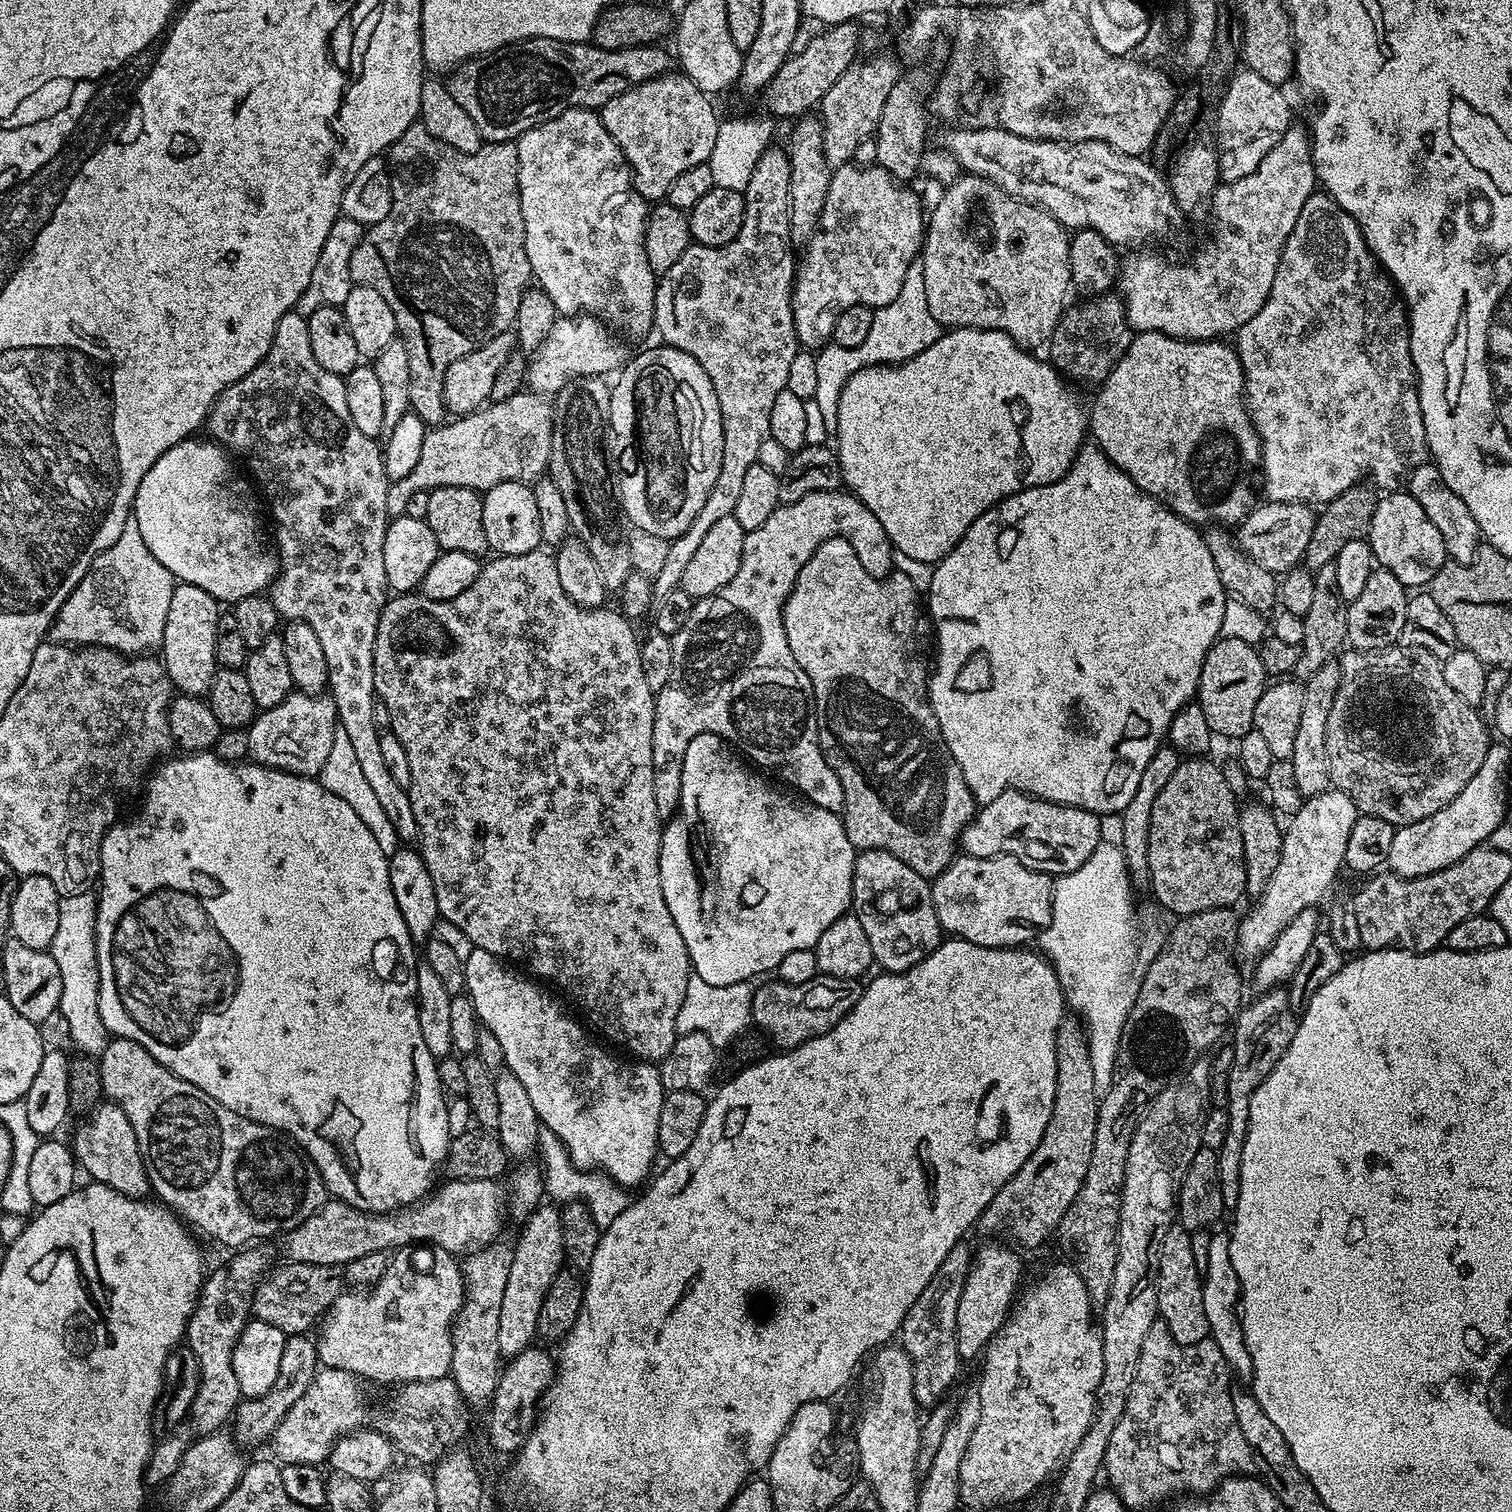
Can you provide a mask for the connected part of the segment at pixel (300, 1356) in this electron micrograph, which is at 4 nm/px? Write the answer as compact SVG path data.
M308 1334L287 1337L282 1346L282 1363L278 1365L278 1378L274 1386L262 1396L241 1399L240 1405L236 1408L230 1432L237 1445L244 1450L256 1448L259 1444L267 1445L279 1423L286 1418L286 1412L290 1410L290 1406L305 1393L317 1371L315 1339Z

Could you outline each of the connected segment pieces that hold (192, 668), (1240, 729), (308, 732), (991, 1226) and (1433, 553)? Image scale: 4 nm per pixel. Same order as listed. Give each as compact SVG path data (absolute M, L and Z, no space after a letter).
M177 583L176 589L170 594L170 611L166 613L164 641L161 642L159 651L162 653L166 674L177 693L207 697L218 667L214 642L222 615L220 608L218 601L199 586Z
M1221 636L1202 662L1202 674L1196 687L1195 699L1206 714L1210 730L1217 736L1239 738L1253 729L1254 709L1262 698L1270 677L1262 666L1259 647L1238 638Z
M293 690L278 706L263 709L248 725L248 756L267 768L277 768L295 776L319 777L330 756L330 746L338 731L336 704L326 694Z
M1066 1018L1056 1031L1054 1110L1042 1134L1042 1142L1034 1146L1034 1154L1022 1162L1010 1182L1006 1182L990 1206L986 1206L978 1221L979 1227L984 1227L992 1238L999 1237L996 1236L999 1232L1013 1236L1021 1249L1036 1248L1047 1236L1051 1237L1062 1222L1062 1214L1070 1210L1086 1178L1086 1170L1090 1170L1090 1154L1094 1154L1094 1134L1099 1117L1100 1105L1094 1090L1094 1070L1084 1025L1079 1019Z
M1400 490L1389 491L1377 499L1366 539L1379 567L1394 574L1408 590L1420 590L1431 585L1434 574L1438 574L1449 557L1442 536L1422 506L1407 490L1396 491Z

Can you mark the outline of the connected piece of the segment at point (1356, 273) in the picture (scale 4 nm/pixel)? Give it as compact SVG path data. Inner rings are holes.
M1317 190L1313 192L1310 198L1306 198L1306 206L1302 206L1302 214L1298 214L1298 222L1294 226L1294 230L1290 234L1290 238L1286 242L1286 246L1280 255L1278 262L1278 270L1274 274L1274 286L1270 286L1270 294L1266 298L1266 302L1262 306L1262 310L1258 310L1258 314L1254 314L1254 318L1250 318L1250 322L1246 322L1246 326L1242 326L1239 332L1234 336L1234 347L1240 355L1242 362L1242 370L1244 371L1244 383L1246 385L1246 403L1248 405L1248 417L1252 420L1252 425L1256 427L1256 432L1260 436L1260 462L1262 465L1262 492L1271 502L1312 502L1312 499L1320 500L1319 502L1327 502L1333 500L1338 494L1342 494L1346 490L1350 490L1354 485L1367 481L1368 472L1384 487L1384 490L1391 489L1393 486L1405 479L1413 468L1425 463L1428 456L1428 443L1426 442L1426 426L1422 426L1422 406L1420 405L1420 395L1416 389L1416 371L1412 365L1412 355L1410 354L1410 334L1408 333L1408 309L1404 302L1404 297L1400 294L1400 289L1392 281L1391 276L1384 271L1384 267L1376 260L1376 255L1368 248L1368 243L1364 241L1364 230L1358 226L1358 222L1354 218L1350 218L1350 214L1346 214L1346 210L1342 210L1342 206L1338 206L1338 202L1334 202L1332 197L1323 191Z

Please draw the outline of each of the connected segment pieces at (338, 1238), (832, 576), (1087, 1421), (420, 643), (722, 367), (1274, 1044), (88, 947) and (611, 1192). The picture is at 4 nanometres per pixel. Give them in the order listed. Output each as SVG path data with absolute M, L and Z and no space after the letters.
M452 1178L447 1182L423 1200L407 1208L397 1208L395 1212L363 1212L341 1200L325 1199L320 1211L283 1237L284 1252L288 1255L285 1257L297 1264L334 1267L354 1262L354 1258L366 1258L366 1254L387 1253L388 1248L404 1248L407 1244L432 1244L433 1249L471 1254L493 1243L501 1235L500 1227L506 1217L505 1185L496 1180Z
M832 536L818 546L818 550L810 558L810 562L801 566L794 586L784 600L784 629L786 630L786 642L790 642L790 654L794 654L798 666L802 666L802 670L806 670L806 674L810 678L812 698L816 702L818 742L830 770L834 770L834 774L838 774L838 778L842 782L842 794L844 795L842 819L850 842L857 850L865 848L886 850L890 854L894 854L894 858L906 862L906 866L910 866L910 870L923 876L929 878L941 876L956 859L960 835L964 833L965 826L976 815L978 805L972 796L970 786L966 786L966 778L962 778L962 770L958 766L958 762L950 754L950 750L942 738L938 718L934 718L932 703L928 701L930 637L933 635L934 625L926 615L921 593L920 596L916 593L915 582L906 573L899 572L899 570L893 571L883 578L873 574L856 552L856 545L851 544L842 536Z
M1063 1262L1053 1272L1048 1272L1028 1293L1019 1297L1018 1303L1008 1313L1008 1321L994 1334L987 1348L982 1353L984 1360L984 1373L980 1376L980 1417L978 1426L974 1430L974 1438L970 1438L970 1446L966 1446L966 1454L962 1458L960 1467L960 1504L969 1504L972 1508L992 1508L995 1504L1004 1504L1007 1500L1029 1499L1048 1479L1051 1481L1054 1474L1059 1473L1068 1461L1068 1456L1082 1442L1088 1427L1096 1418L1096 1391L1102 1382L1102 1338L1097 1321L1094 1319L1094 1305L1082 1278L1076 1273L1071 1263Z
M548 550L493 555L493 560L481 567L478 578L458 598L427 600L422 594L393 595L378 618L378 634L374 638L376 699L390 710L390 731L406 746L406 758L410 758L408 797L420 831L418 851L426 862L426 870L430 870L430 878L434 878L439 919L458 926L473 948L486 950L513 965L525 964L533 977L557 984L572 996L602 1035L629 1048L636 1055L633 1057L644 1062L663 1062L678 1035L678 1010L682 1010L686 982L693 971L686 942L682 942L682 934L678 934L678 926L670 918L670 906L662 898L662 821L658 802L654 802L652 745L656 693L646 683L646 674L642 674L642 640L632 629L633 621L615 607L583 608L575 604L562 590L555 555L544 551Z
M769 146L765 149L762 158L758 158L758 166L754 166L754 174L750 174L750 182L744 188L744 217L742 218L742 230L738 230L738 238L734 238L734 242L730 242L726 246L718 246L717 248L693 243L691 248L684 251L682 258L678 258L678 262L674 262L674 266L670 266L670 270L663 272L656 285L656 301L654 302L655 331L657 333L660 331L660 336L664 339L661 341L667 347L677 348L686 354L690 354L690 358L694 358L694 362L698 362L698 366L702 366L702 370L706 370L706 374L714 386L714 394L718 394L718 406L722 410L722 434L724 435L724 441L722 442L722 470L718 470L718 478L714 481L710 494L706 494L706 503L703 504L702 510L698 510L698 514L694 514L694 522L690 522L688 529L680 536L675 536L669 543L665 564L658 574L652 578L652 600L656 604L679 587L682 573L686 570L687 563L690 562L695 551L698 550L702 537L720 519L732 515L734 506L738 506L738 498L746 479L746 470L750 470L750 466L757 463L758 450L762 447L762 442L766 442L769 435L770 406L774 406L774 398L778 398L778 394L782 394L786 390L786 377L788 377L790 371L790 362L794 362L798 351L794 314L792 313L792 286L796 278L798 260L795 255L792 257L794 245L790 238L790 162L788 161L787 151L783 147L776 147Z
M1277 986L1270 992L1257 995L1253 1004L1245 1003L1234 1017L1234 1031L1230 1036L1230 1046L1234 1050L1234 1062L1230 1066L1228 1085L1222 1093L1223 1099L1228 1099L1226 1111L1228 1125L1226 1138L1218 1149L1218 1178L1222 1182L1222 1198L1225 1209L1235 1209L1240 1189L1242 1174L1242 1146L1246 1142L1246 1130L1250 1118L1250 1098L1254 1098L1254 1090L1262 1086L1262 1082L1278 1066L1282 1054L1290 1046L1296 1033L1298 1023L1297 1013L1288 1002L1287 991Z
M95 891L61 896L58 906L58 930L50 949L54 962L58 962L58 974L62 974L62 998L60 999L59 1019L64 1019L68 1036L76 1043L76 1052L98 1058L108 1045L110 1033L98 1014L98 962L96 961L96 898Z
M541 1125L538 1138L538 1154L542 1156L540 1160L543 1177L545 1195L555 1203L575 1203L583 1202L587 1205L594 1218L594 1222L602 1230L608 1228L623 1210L628 1208L630 1200L627 1191L620 1185L613 1182L607 1175L599 1170L583 1170L577 1168L569 1158L569 1151L565 1144L549 1127Z

